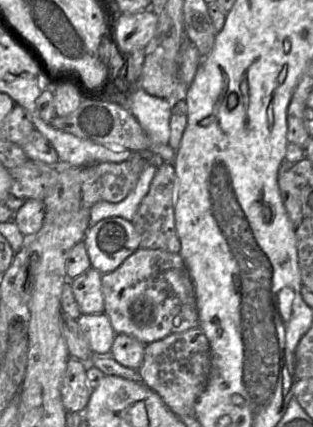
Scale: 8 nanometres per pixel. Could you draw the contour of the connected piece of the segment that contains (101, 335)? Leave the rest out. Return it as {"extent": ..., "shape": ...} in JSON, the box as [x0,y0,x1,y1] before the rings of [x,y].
{"extent":[77,312,116,355],"shape":[[[104,312],[81,314],[77,323],[94,355],[110,355],[116,333]]]}

